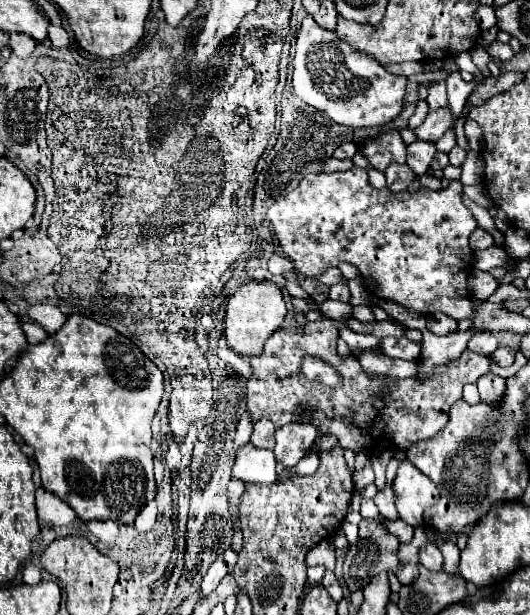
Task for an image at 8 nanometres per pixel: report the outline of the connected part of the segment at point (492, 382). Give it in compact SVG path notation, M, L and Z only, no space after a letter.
M486 373L482 375L482 379L478 379L478 389L480 389L480 399L482 403L490 405L490 407L498 407L502 403L504 391L506 391L506 379Z

